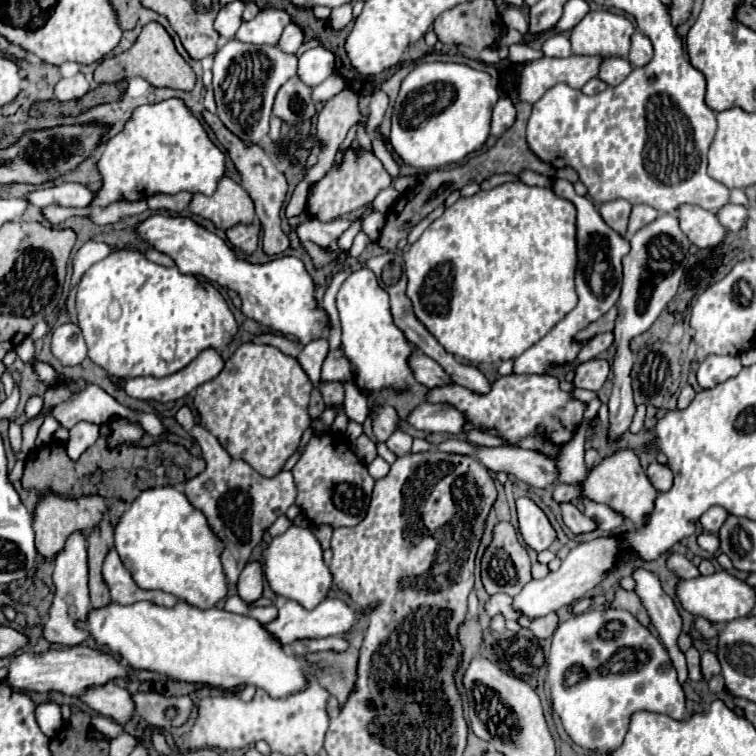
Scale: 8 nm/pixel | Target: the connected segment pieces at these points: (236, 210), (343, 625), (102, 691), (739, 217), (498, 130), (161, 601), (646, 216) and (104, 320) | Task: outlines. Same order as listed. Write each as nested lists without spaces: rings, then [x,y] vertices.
[[[222,177],[212,197],[202,193],[192,195],[190,211],[204,219],[210,219],[220,229],[230,229],[236,223],[252,223],[254,203],[242,185],[230,177]]]
[[[322,599],[312,611],[306,611],[304,607],[296,605],[296,601],[286,601],[280,611],[278,611],[278,619],[274,619],[272,623],[266,625],[266,629],[282,643],[282,645],[290,645],[296,639],[318,639],[318,637],[330,637],[330,635],[344,635],[348,633],[358,621],[360,617],[368,617],[374,611],[376,603],[368,605],[366,609],[354,609],[352,605],[348,605],[342,599]]]
[[[112,681],[84,689],[84,693],[78,695],[78,701],[82,701],[92,711],[96,711],[104,717],[116,719],[118,723],[126,723],[134,711],[134,705],[132,705],[132,699],[128,697],[128,691],[114,685]]]
[[[726,203],[724,207],[718,209],[716,217],[718,217],[718,221],[720,221],[728,231],[740,231],[742,225],[746,223],[746,207],[734,205],[734,203]]]
[[[502,97],[502,99],[494,105],[494,111],[492,111],[492,135],[494,135],[494,137],[500,137],[506,129],[512,127],[514,119],[516,119],[514,103],[512,103],[508,97]]]
[[[110,549],[106,559],[104,559],[102,577],[104,577],[104,583],[108,585],[110,599],[120,603],[120,605],[130,605],[130,603],[136,603],[136,601],[152,601],[156,605],[172,607],[178,601],[174,595],[164,593],[164,591],[140,589],[132,581],[132,575],[128,573],[128,569],[124,569],[124,565],[122,565],[122,561],[120,561],[120,557],[114,549]]]
[[[634,205],[632,215],[630,215],[630,223],[628,223],[628,235],[634,235],[638,229],[652,223],[656,217],[658,217],[658,211],[652,209],[650,205]]]
[[[119,250],[112,255],[108,255],[104,261],[92,265],[84,277],[80,279],[78,283],[78,289],[76,289],[76,311],[78,311],[78,327],[82,329],[82,335],[84,335],[84,341],[86,341],[86,347],[88,347],[88,357],[100,365],[108,375],[114,375],[114,377],[122,377],[122,379],[128,379],[128,377],[140,377],[140,375],[152,375],[152,377],[166,377],[166,375],[172,375],[180,369],[184,369],[192,359],[196,359],[204,349],[222,349],[224,345],[232,343],[236,331],[238,331],[238,325],[236,325],[236,319],[230,311],[230,307],[226,305],[224,297],[220,295],[220,291],[210,285],[210,283],[204,283],[204,281],[198,281],[194,275],[186,275],[186,273],[180,273],[178,267],[162,267],[162,265],[156,265],[152,261],[148,261],[141,252]]]

